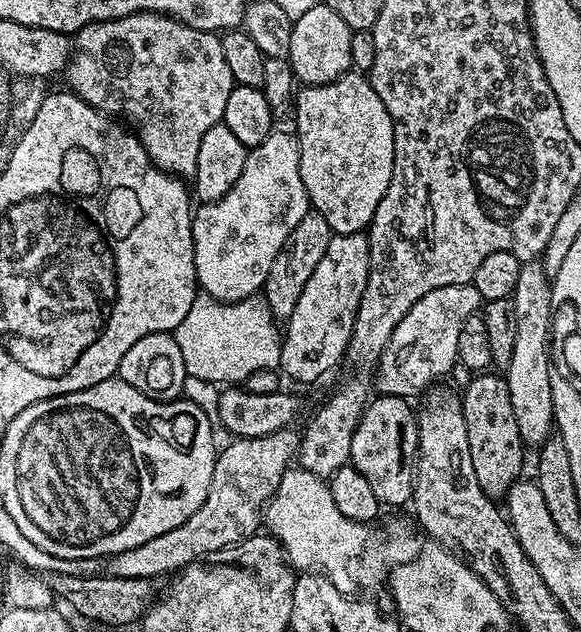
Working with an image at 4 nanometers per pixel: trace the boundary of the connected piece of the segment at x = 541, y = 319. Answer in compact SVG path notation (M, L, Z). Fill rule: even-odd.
M525 263L518 274L518 286L510 299L514 302L514 314L518 314L514 358L506 369L510 406L514 406L514 418L518 418L525 445L539 446L554 432L554 413L550 398L550 370L553 365L548 361L548 332L550 336L553 331L554 305L549 273L539 263Z

